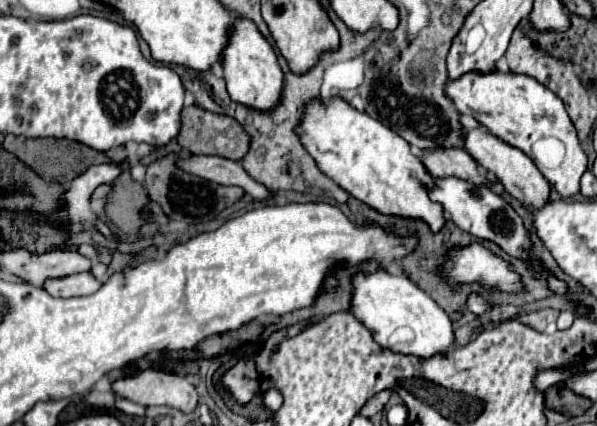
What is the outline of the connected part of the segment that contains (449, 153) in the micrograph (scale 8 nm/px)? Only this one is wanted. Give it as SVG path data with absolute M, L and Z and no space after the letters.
M437 148L437 150L423 150L421 162L433 178L457 176L461 180L473 184L487 184L493 186L495 178L481 170L477 162L463 150L463 148Z

